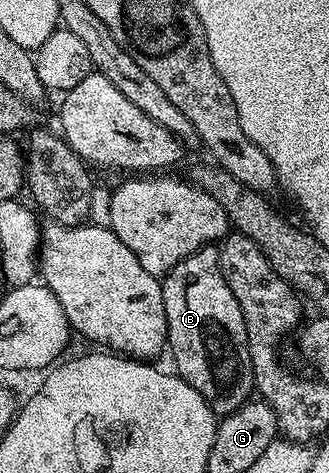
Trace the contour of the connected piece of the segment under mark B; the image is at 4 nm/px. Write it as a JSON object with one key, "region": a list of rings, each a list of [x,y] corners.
{"region":[[[211,245],[201,247],[196,253],[184,257],[180,265],[176,265],[161,280],[164,297],[164,313],[166,314],[166,338],[168,351],[174,354],[173,370],[208,405],[215,416],[223,417],[249,403],[254,390],[254,366],[246,348],[248,333],[244,325],[244,317],[240,313],[240,305],[236,305],[236,297],[232,297],[232,289],[228,289],[228,281],[224,281],[224,273],[218,264],[218,247]]]}

